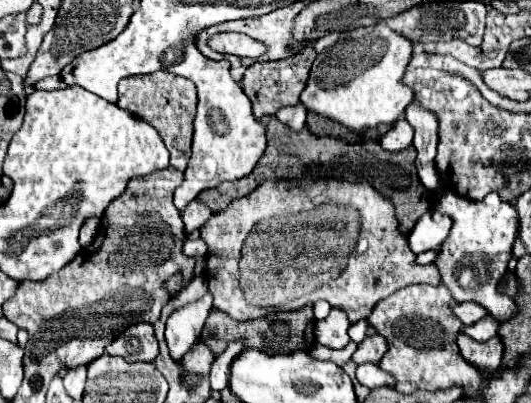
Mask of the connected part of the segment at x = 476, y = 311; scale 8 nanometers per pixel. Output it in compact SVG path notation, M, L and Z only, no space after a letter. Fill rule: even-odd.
M455 303L453 305L453 313L461 319L463 325L473 325L475 321L479 321L481 317L489 315L483 307L475 305L475 303Z

